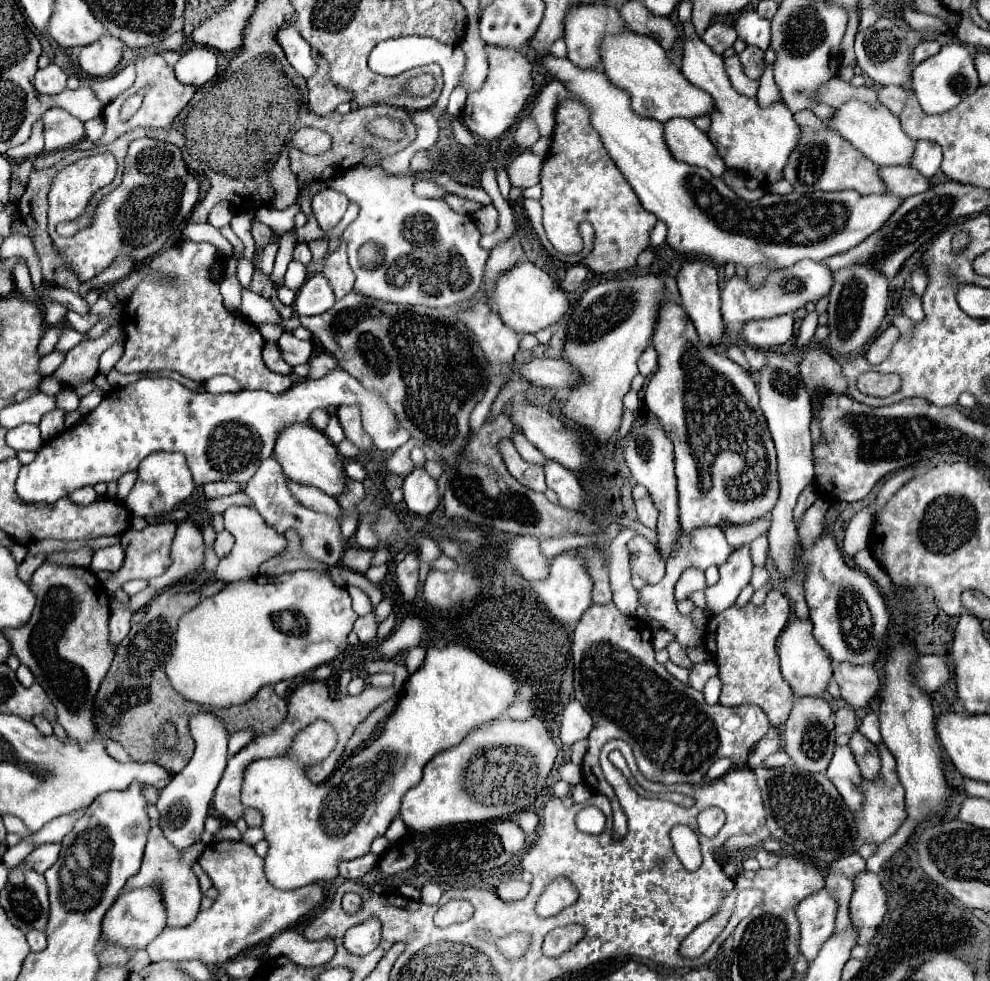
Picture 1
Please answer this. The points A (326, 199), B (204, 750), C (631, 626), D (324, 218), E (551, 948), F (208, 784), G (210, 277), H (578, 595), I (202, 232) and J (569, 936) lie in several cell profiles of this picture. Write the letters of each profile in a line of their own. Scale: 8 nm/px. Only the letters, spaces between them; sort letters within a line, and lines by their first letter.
A D
B F
C
E J
G
H
I

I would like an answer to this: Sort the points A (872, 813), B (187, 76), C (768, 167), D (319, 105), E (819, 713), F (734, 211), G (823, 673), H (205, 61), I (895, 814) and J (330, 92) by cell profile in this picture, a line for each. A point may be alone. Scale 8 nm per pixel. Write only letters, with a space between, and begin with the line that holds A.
A I
B H
C
D J
E
F
G

